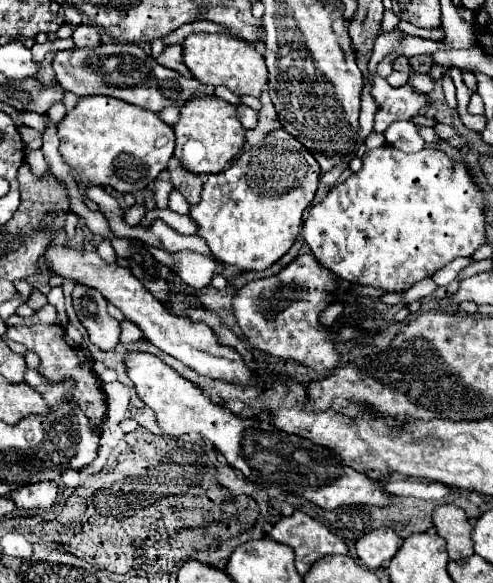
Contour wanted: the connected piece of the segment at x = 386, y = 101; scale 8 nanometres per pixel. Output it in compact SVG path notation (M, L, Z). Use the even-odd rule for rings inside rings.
M379 74L373 76L371 96L377 104L373 132L379 134L383 134L387 126L397 120L411 120L411 116L419 114L421 106L429 106L427 94L417 94L409 84L403 88L391 88Z

